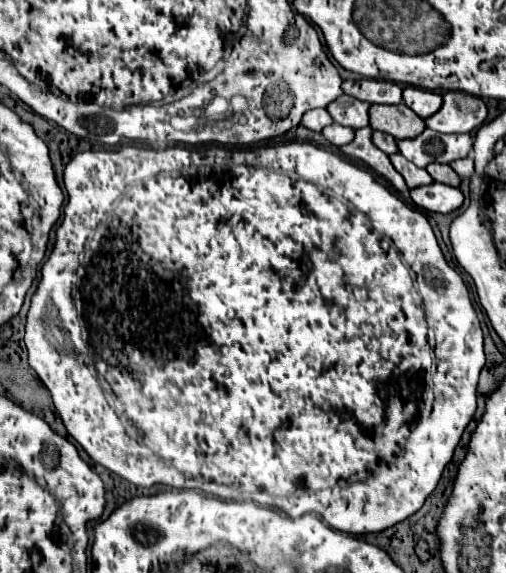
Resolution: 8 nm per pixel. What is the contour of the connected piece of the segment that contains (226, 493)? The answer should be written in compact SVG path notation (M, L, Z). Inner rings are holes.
M289 141L279 145L262 145L258 147L234 148L211 147L211 149L187 149L187 147L165 147L165 149L153 149L153 147L135 147L135 145L123 145L121 149L113 151L85 151L77 153L65 167L63 183L67 189L67 205L63 209L63 221L57 227L57 239L53 245L53 251L45 265L41 267L41 281L37 285L35 295L31 297L31 309L27 313L25 325L25 345L29 351L29 365L35 369L39 379L49 389L55 409L61 415L69 435L89 453L89 457L113 471L115 475L131 481L137 487L151 487L151 485L171 485L172 489L166 491L183 491L183 489L197 489L203 495L221 497L221 501L253 501L261 507L287 513L289 517L299 517L303 513L317 513L323 517L323 521L343 533L377 533L383 531L415 511L421 509L427 495L437 487L439 477L445 469L445 465L451 461L455 445L459 443L467 423L471 421L477 405L475 405L475 389L479 381L479 373L485 365L485 353L483 353L483 331L477 319L477 313L473 309L467 285L457 269L453 269L435 239L435 233L422 211L411 205L407 205L400 197L389 193L387 187L383 187L379 181L371 175L371 171L359 167L345 159L338 153L315 147L311 143L301 141ZM57 315L59 315L59 333L63 339L57 339Z

